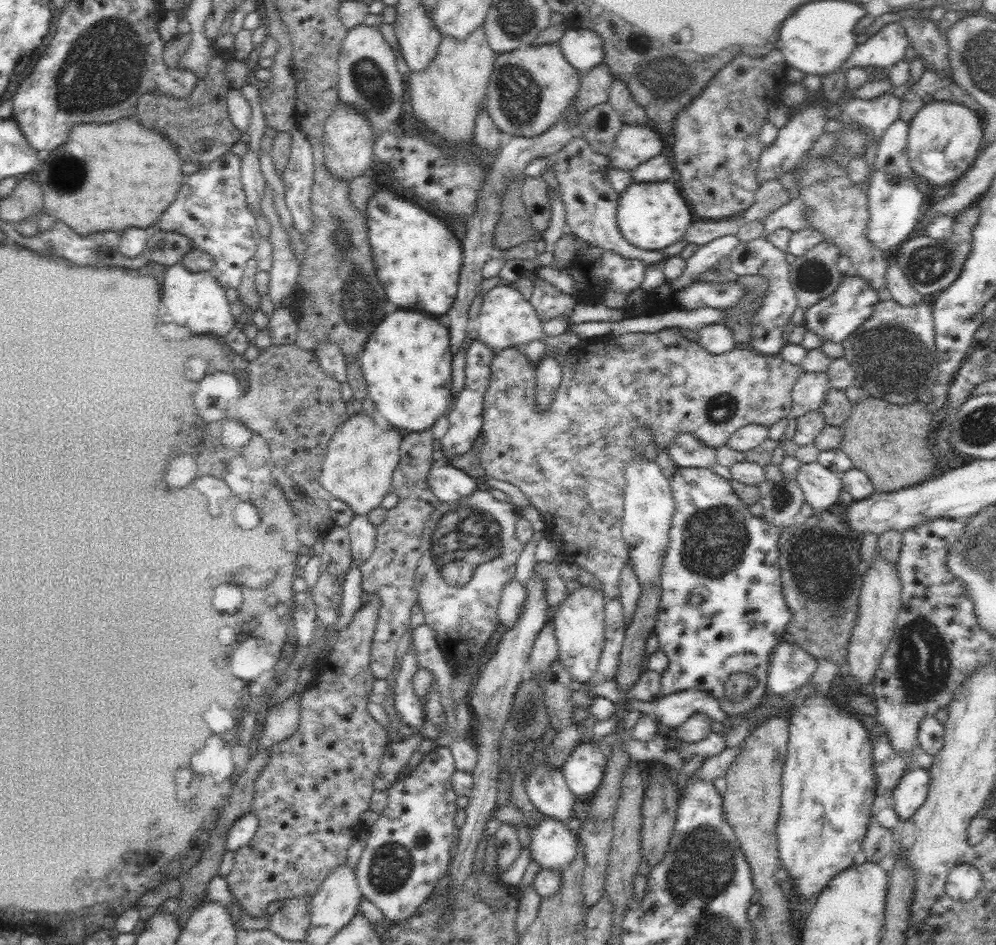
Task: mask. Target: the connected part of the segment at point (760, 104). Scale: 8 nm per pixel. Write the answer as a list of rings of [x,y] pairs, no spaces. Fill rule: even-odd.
[[[774,50],[764,60],[740,54],[730,64],[726,64],[720,72],[716,72],[705,89],[675,116],[672,148],[676,158],[675,171],[680,174],[681,192],[685,201],[698,216],[710,219],[738,217],[754,202],[755,192],[759,187],[756,169],[765,147],[760,128],[768,120],[770,107],[768,100],[772,96],[770,88],[773,82],[780,82],[780,74],[786,77],[782,64],[786,62],[780,50]]]

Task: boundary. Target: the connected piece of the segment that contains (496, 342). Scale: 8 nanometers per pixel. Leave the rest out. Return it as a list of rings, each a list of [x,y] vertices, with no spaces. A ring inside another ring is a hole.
[[[496,286],[485,294],[482,310],[478,314],[478,330],[474,335],[492,350],[509,347],[524,348],[534,340],[543,340],[545,323],[538,318],[532,304],[524,300],[522,294],[512,286]]]

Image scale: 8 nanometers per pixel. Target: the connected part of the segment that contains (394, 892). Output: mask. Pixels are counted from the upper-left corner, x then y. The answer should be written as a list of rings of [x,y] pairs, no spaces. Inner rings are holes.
[[[437,744],[434,750],[423,756],[420,763],[411,768],[406,778],[396,780],[387,790],[388,806],[379,814],[379,820],[363,834],[367,843],[355,868],[362,896],[374,903],[391,922],[400,923],[414,916],[428,901],[436,883],[446,874],[450,864],[450,848],[456,838],[457,795],[451,784],[455,761],[449,747]]]

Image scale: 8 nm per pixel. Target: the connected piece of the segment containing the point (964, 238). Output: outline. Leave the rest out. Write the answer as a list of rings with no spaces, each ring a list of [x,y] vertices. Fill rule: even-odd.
[[[973,201],[968,208],[965,208],[956,217],[953,228],[953,235],[950,238],[935,240],[926,234],[911,236],[902,243],[902,247],[897,253],[898,265],[902,275],[906,277],[908,283],[914,291],[918,291],[925,299],[933,298],[948,286],[951,286],[964,270],[966,259],[972,248],[972,231],[980,214],[979,201]]]

